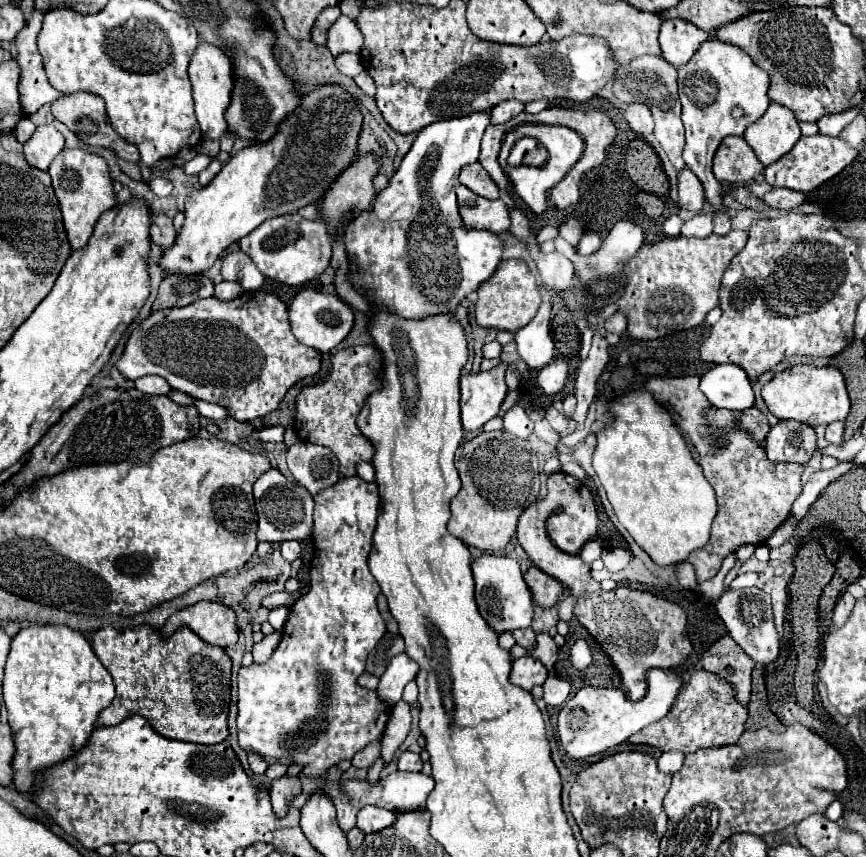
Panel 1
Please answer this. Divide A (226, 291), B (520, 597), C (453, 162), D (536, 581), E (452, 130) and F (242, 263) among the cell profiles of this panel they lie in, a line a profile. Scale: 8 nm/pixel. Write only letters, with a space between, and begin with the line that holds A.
A
B
C E
D
F

